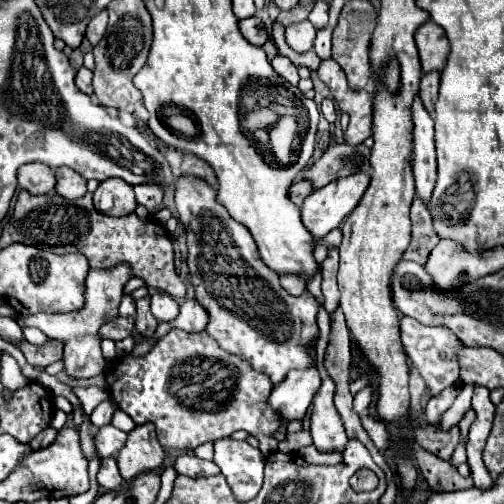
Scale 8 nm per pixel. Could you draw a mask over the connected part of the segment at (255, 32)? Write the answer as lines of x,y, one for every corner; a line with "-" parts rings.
252,16
252,18
246,18
246,20
240,20
238,26
240,26
242,36
244,36
250,44
254,44
254,46
262,46
262,44
270,38
266,26
262,24
262,20
260,20
258,16

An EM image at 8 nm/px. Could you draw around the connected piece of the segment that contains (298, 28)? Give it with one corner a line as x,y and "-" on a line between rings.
308,20
286,28
286,44
296,52
312,50
314,38
316,38
316,28

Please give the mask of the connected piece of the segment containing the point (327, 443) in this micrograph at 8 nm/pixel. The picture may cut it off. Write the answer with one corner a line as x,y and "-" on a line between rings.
318,364
318,368
322,376
322,386
312,402
310,434
312,434
314,446
320,452
342,452
348,442
348,437
332,400
336,384
328,376
324,364

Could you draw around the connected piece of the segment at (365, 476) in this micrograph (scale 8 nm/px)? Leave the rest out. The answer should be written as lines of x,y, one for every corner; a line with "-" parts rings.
360,470
360,472
356,472
356,474
352,476
350,486
352,486
356,492
370,492
370,490
374,490
374,488
378,486
378,478
376,478
372,472
368,472
368,470

